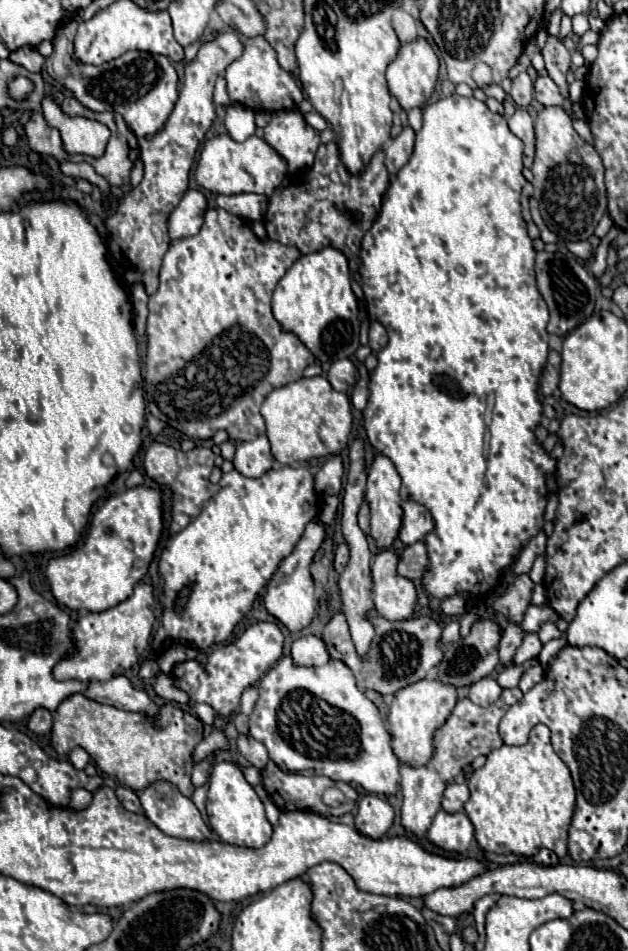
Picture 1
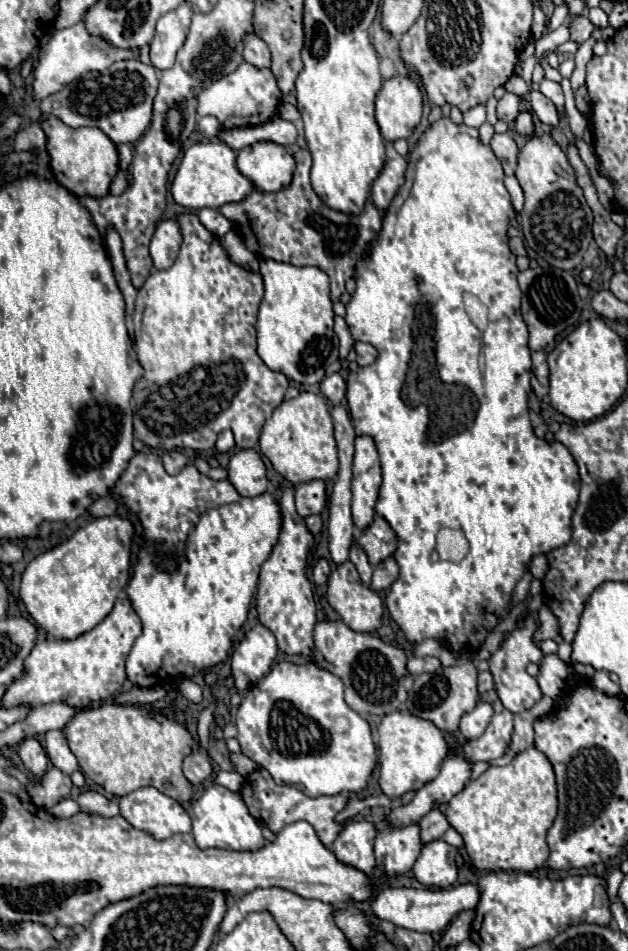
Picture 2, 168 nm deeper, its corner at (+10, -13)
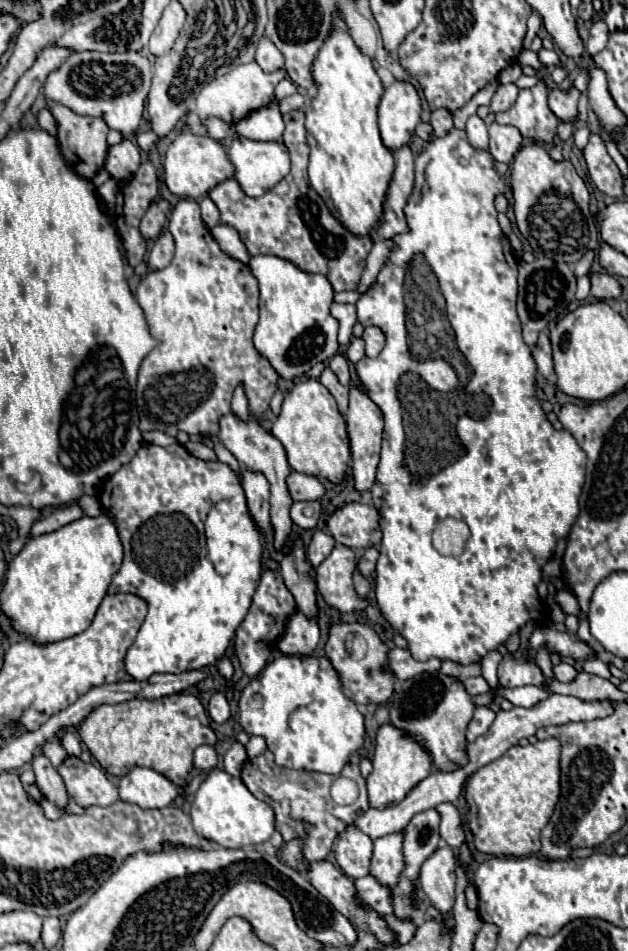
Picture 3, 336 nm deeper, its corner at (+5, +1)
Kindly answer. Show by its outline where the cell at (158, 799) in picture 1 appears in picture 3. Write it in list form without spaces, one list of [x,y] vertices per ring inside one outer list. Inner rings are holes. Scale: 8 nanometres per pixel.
[[[143,766],[131,768],[119,782],[119,798],[141,808],[165,808],[179,794],[183,794],[179,786],[171,784],[163,774]]]

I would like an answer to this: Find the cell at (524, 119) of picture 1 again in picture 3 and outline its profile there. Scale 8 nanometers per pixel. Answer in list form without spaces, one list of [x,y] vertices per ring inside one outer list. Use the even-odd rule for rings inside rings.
[[[491,124],[489,126],[489,152],[497,162],[511,164],[515,154],[519,152],[523,144],[523,136],[515,126],[501,126],[501,124]]]

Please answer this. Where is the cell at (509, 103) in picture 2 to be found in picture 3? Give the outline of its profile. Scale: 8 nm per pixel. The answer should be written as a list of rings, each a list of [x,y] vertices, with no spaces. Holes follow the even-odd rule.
[[[503,84],[503,86],[499,86],[497,88],[497,92],[495,92],[495,96],[491,98],[491,104],[489,104],[489,108],[491,108],[491,112],[505,112],[505,110],[509,110],[511,106],[513,106],[513,102],[517,100],[517,86],[515,84]]]

